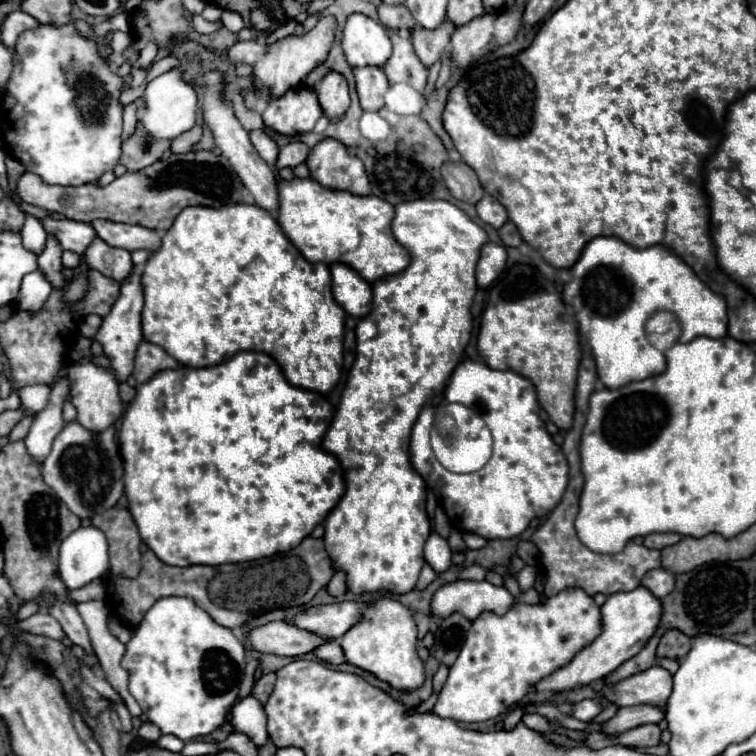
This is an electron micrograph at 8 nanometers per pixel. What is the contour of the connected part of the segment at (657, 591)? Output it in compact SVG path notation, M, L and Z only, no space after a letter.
M656 568L656 570L652 570L652 572L648 572L648 574L644 576L642 586L646 586L656 598L664 598L664 596L668 596L668 594L674 590L676 578L674 578L674 574L670 574L668 570Z

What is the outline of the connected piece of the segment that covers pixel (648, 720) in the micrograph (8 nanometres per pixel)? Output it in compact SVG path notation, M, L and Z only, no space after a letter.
M638 704L638 706L628 706L628 708L620 708L618 714L608 720L608 728L604 728L606 734L614 734L614 732L624 732L642 724L658 724L664 718L664 710L662 706L650 706L650 704Z

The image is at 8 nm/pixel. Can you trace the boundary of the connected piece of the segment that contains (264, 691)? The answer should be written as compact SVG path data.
M266 674L266 676L260 676L260 678L256 680L256 684L254 684L254 694L256 694L256 698L258 698L262 704L270 698L270 694L272 694L272 690L274 690L274 682L276 682L276 674Z

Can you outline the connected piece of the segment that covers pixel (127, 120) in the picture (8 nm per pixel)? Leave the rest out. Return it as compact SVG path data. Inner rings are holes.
M128 104L124 108L124 128L122 128L122 140L128 140L134 132L136 132L136 106L134 104Z

